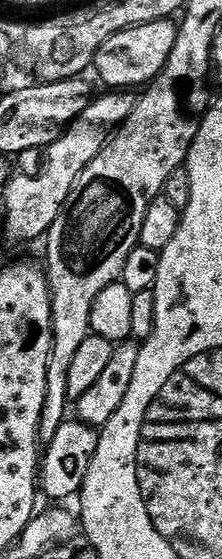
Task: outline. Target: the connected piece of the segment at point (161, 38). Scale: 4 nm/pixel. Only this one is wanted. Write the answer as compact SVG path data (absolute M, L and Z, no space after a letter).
M173 19L148 22L144 26L136 26L116 34L116 38L108 38L104 46L96 54L92 65L98 71L100 79L110 90L135 90L149 85L164 70L168 62L168 54L172 54L172 46L176 46L178 24Z

